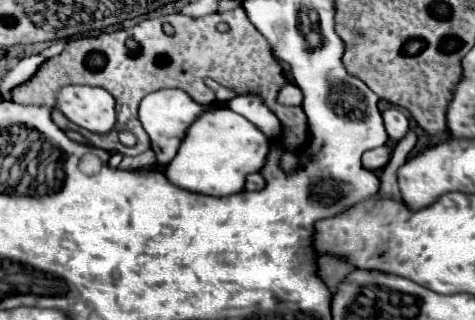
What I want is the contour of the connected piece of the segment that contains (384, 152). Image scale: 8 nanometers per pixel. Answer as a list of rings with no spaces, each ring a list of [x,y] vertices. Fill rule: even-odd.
[[[377,147],[377,149],[363,153],[363,167],[369,171],[383,169],[391,159],[391,151],[393,151],[393,147]]]

